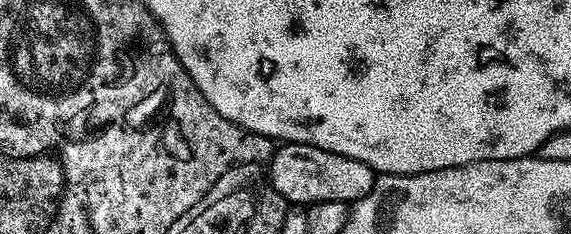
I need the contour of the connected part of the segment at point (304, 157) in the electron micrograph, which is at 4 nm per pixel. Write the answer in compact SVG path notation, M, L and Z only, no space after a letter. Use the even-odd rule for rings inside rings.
M286 142L275 147L270 163L270 181L273 188L288 204L311 204L325 202L326 200L338 200L355 204L375 184L378 175L366 164L354 160L350 156L338 156L338 152L326 152L317 146L302 144L301 142Z

